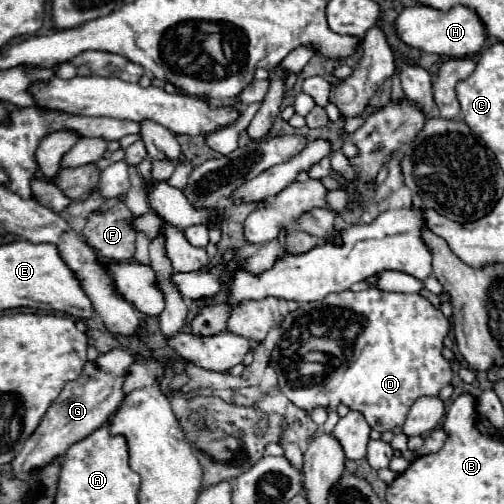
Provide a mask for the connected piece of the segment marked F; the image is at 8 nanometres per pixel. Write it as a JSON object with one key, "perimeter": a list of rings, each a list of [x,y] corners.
{"perimeter":[[[123,201],[107,211],[93,211],[87,217],[83,237],[103,261],[127,261],[135,253],[133,213]]]}

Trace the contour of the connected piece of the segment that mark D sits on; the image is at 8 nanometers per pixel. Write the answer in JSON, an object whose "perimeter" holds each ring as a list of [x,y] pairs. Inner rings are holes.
{"perimeter":[[[365,289],[359,293],[341,291],[327,295],[323,301],[305,303],[285,317],[283,335],[271,353],[271,365],[279,375],[281,393],[297,407],[305,411],[323,407],[329,411],[345,403],[349,409],[361,411],[371,429],[381,433],[393,431],[405,423],[415,399],[421,395],[437,395],[451,383],[451,363],[441,355],[449,327],[449,319],[417,293],[405,295],[381,289]],[[311,351],[315,351],[315,359],[307,355]]]}

